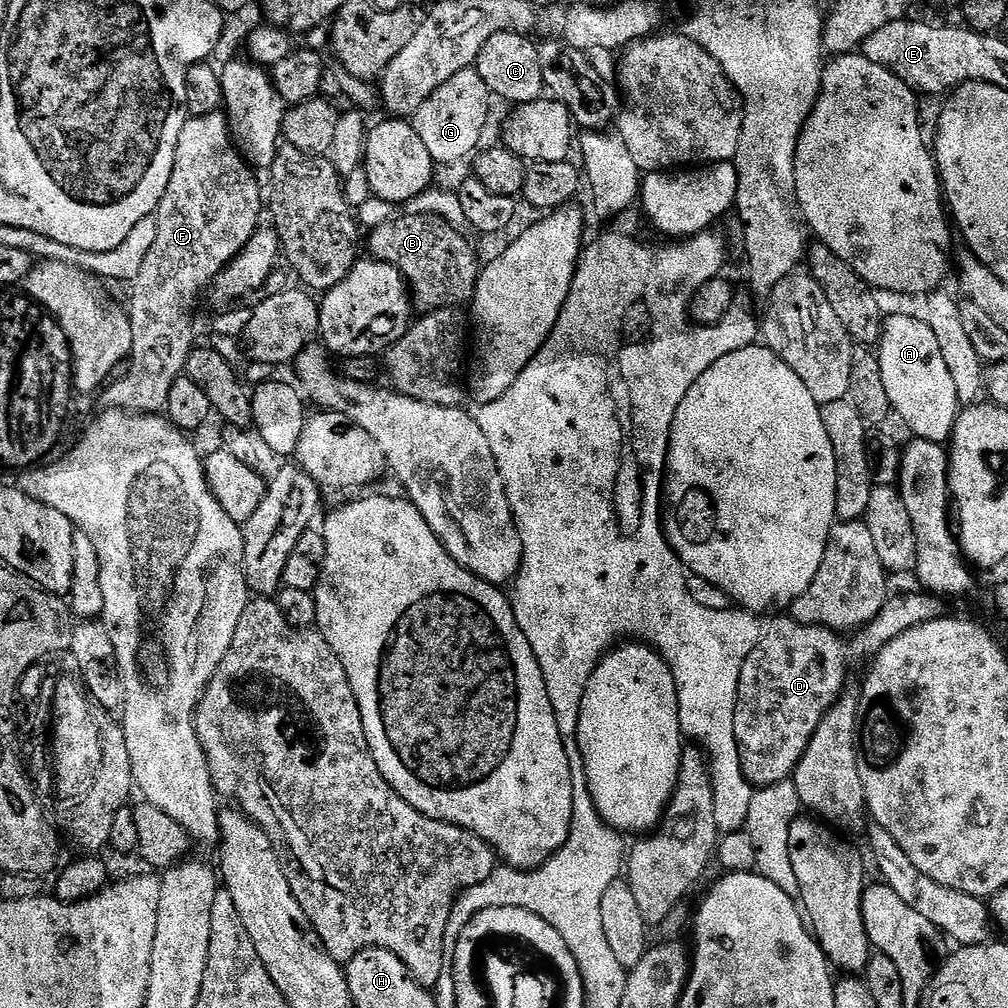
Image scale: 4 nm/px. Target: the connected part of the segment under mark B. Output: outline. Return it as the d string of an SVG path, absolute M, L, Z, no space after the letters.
M397 215L371 229L366 236L367 251L369 248L375 259L394 266L404 275L417 313L467 305L476 293L482 267L471 242L459 227L446 223L441 216L407 215Z

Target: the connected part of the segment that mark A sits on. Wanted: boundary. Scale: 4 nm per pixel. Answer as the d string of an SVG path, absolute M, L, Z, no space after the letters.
M897 311L884 321L884 333L880 336L878 355L883 385L892 403L892 412L904 419L911 435L918 440L947 445L952 438L956 418L962 411L958 394L954 390L954 378L942 358L930 326L919 315Z

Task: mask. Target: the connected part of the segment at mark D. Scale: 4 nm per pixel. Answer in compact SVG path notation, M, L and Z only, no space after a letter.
M923 590L915 591L904 592L901 596L889 595L876 617L849 636L835 632L833 628L803 624L788 614L769 619L772 621L761 631L758 646L750 650L750 658L746 658L746 666L742 666L742 674L738 678L738 702L734 710L734 738L738 738L742 770L753 789L774 786L791 777L802 754L806 754L806 746L810 746L810 738L814 738L814 730L818 730L818 722L822 722L824 715L834 707L847 689L844 687L848 684L848 675L855 664L874 658L885 646L894 642L898 634L944 617L945 601L941 597Z

